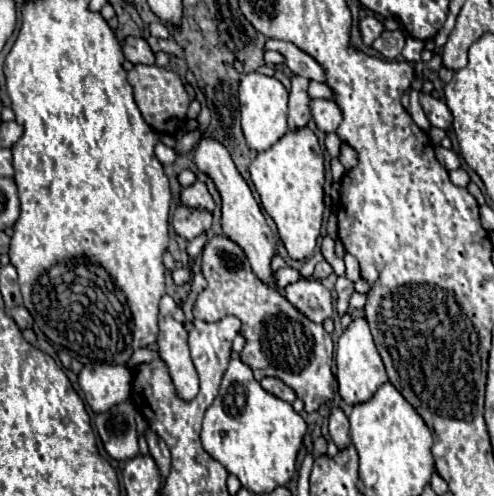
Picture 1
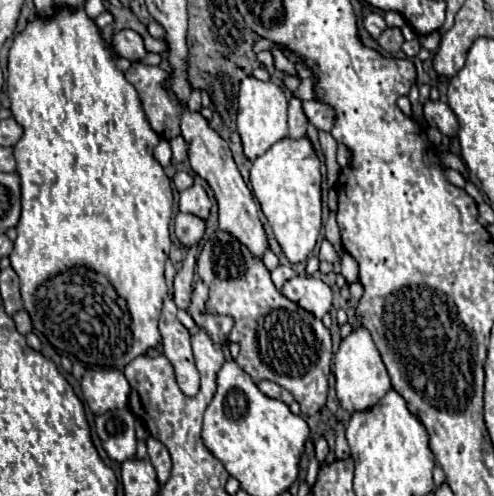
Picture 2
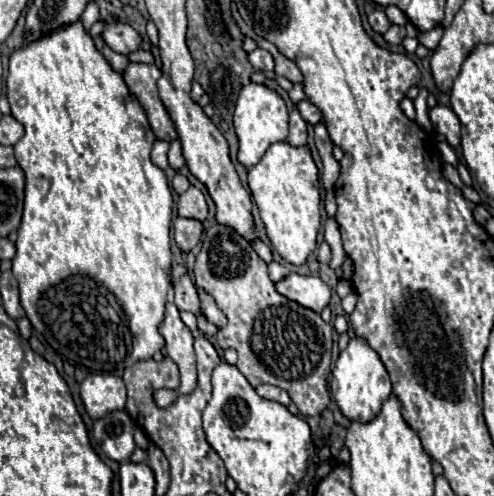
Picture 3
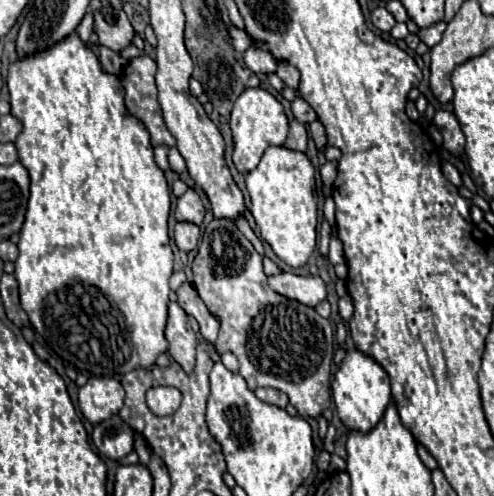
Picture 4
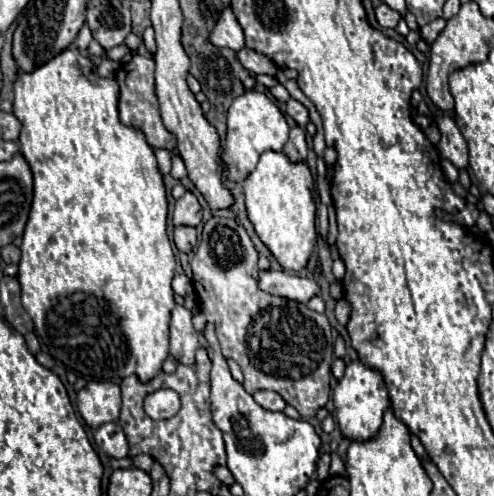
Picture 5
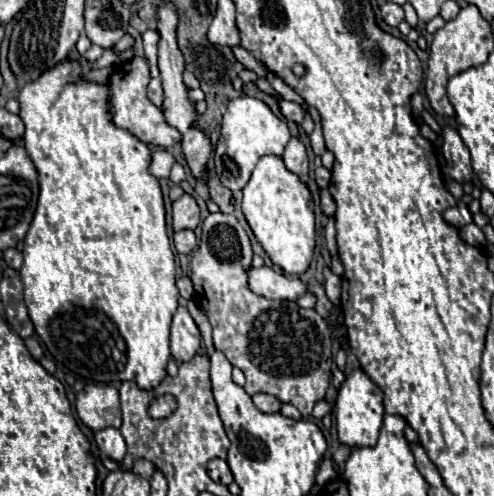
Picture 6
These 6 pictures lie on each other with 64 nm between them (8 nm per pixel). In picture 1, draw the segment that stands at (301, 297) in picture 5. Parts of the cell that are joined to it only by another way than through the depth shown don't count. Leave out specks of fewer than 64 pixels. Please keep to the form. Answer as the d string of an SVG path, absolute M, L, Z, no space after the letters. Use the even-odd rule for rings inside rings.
M298 280L286 286L286 300L316 324L332 318L334 312L332 296L318 280Z

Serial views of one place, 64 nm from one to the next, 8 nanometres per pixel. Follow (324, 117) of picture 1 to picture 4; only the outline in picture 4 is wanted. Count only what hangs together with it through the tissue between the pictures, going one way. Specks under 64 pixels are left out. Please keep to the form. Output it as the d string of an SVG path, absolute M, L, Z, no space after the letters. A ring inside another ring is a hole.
M296 98L294 102L292 102L292 112L294 112L294 116L300 120L300 122L304 122L304 124L310 124L310 122L314 122L318 116L316 116L316 112L314 112L314 108L304 100L304 98Z

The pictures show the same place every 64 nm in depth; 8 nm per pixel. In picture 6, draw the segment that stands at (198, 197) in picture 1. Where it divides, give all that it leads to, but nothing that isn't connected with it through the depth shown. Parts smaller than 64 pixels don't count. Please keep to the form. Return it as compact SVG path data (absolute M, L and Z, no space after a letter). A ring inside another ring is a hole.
M184 194L172 204L172 226L174 230L190 228L194 230L200 224L200 208L190 194Z

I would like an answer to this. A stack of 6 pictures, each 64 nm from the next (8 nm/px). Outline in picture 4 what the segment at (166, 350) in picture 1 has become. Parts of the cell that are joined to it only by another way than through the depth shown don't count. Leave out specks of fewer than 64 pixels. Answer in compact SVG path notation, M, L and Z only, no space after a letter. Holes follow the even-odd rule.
M170 302L168 306L168 322L166 322L166 340L168 340L168 354L174 362L182 366L186 374L192 374L196 366L196 334L192 332L190 324L186 322L186 312L176 304Z

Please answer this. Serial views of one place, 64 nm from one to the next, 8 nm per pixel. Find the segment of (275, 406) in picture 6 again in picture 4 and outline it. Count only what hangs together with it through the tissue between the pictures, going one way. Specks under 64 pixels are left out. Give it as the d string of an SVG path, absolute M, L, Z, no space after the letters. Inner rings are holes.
M256 388L254 394L256 394L260 400L268 402L268 404L276 404L276 406L280 406L280 408L286 408L286 406L288 406L288 396L284 396L284 392L280 392L280 390L276 390L276 388Z

